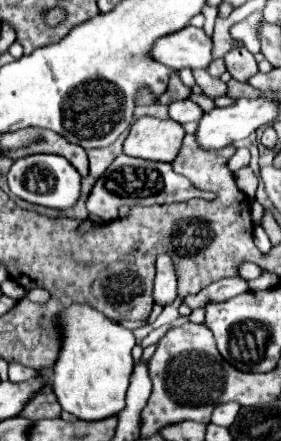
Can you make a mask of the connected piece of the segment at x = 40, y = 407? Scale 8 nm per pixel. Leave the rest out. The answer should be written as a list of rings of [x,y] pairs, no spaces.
[[[34,396],[34,400],[26,402],[20,416],[38,422],[38,420],[44,420],[44,418],[58,418],[60,410],[62,408],[60,408],[60,404],[54,396]]]

